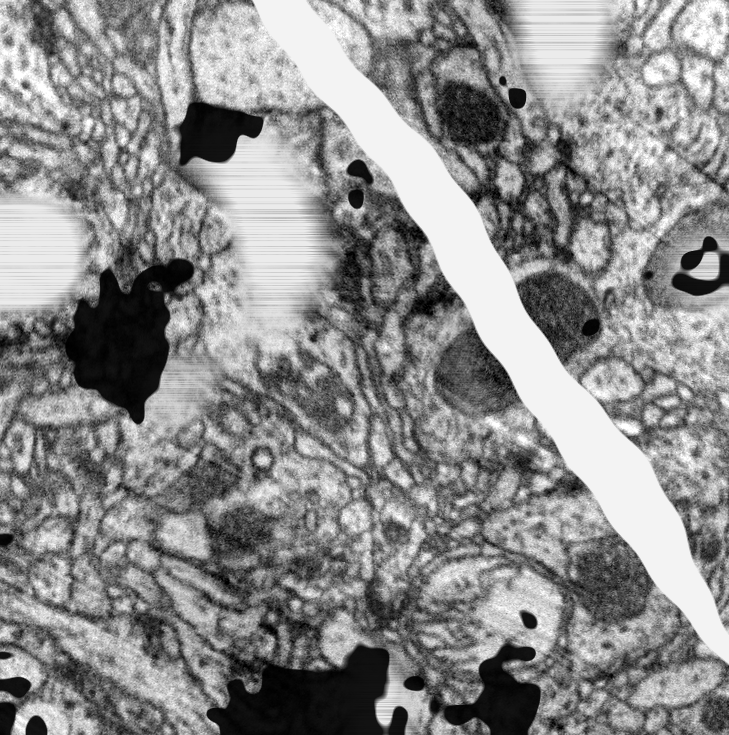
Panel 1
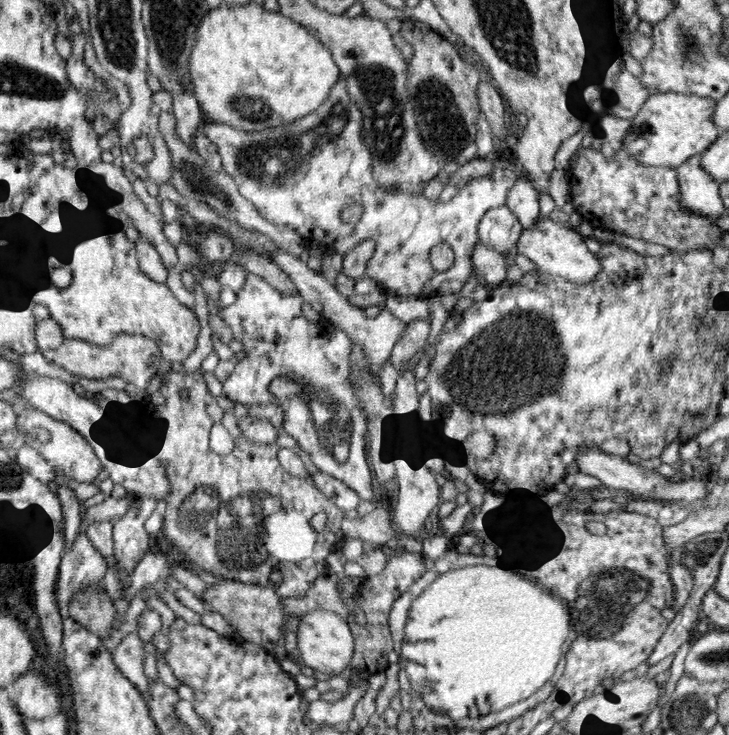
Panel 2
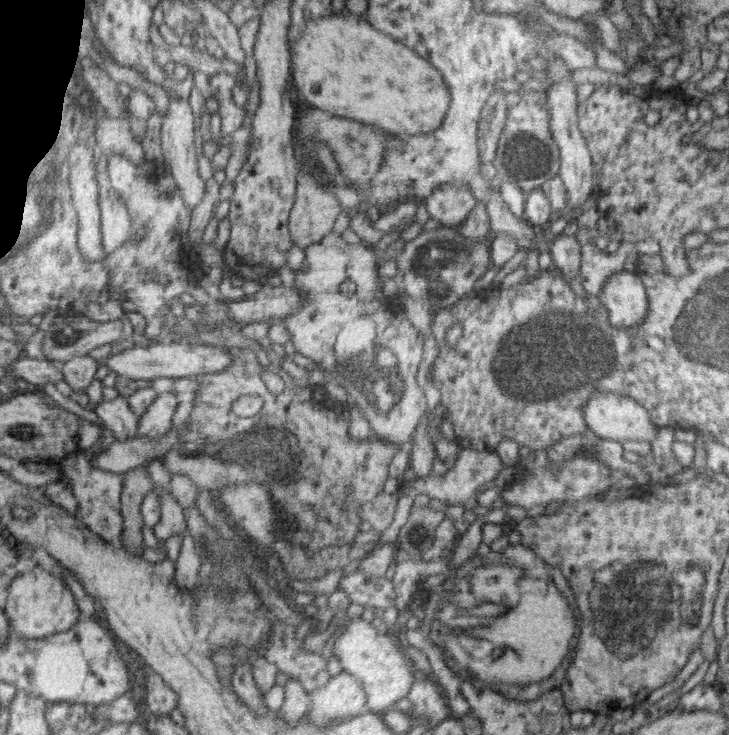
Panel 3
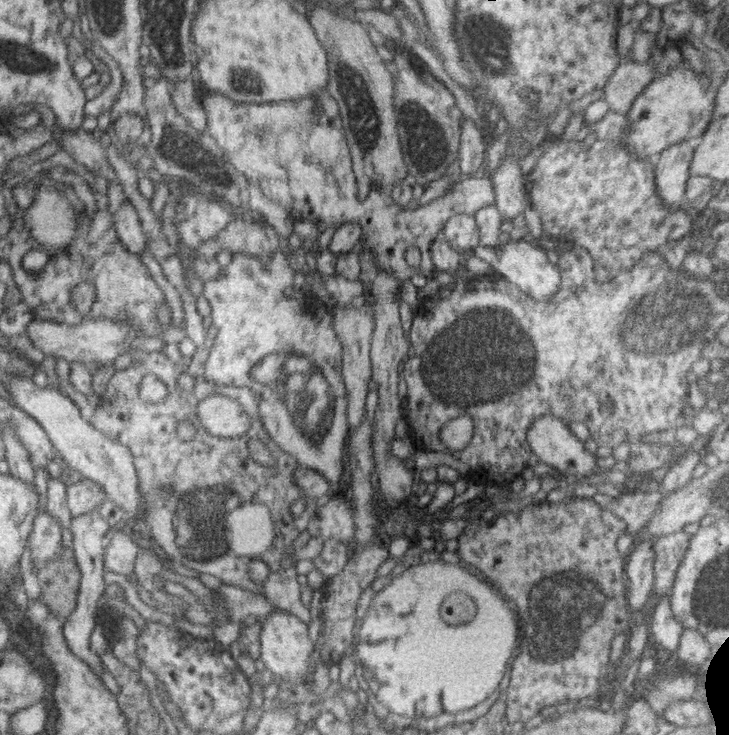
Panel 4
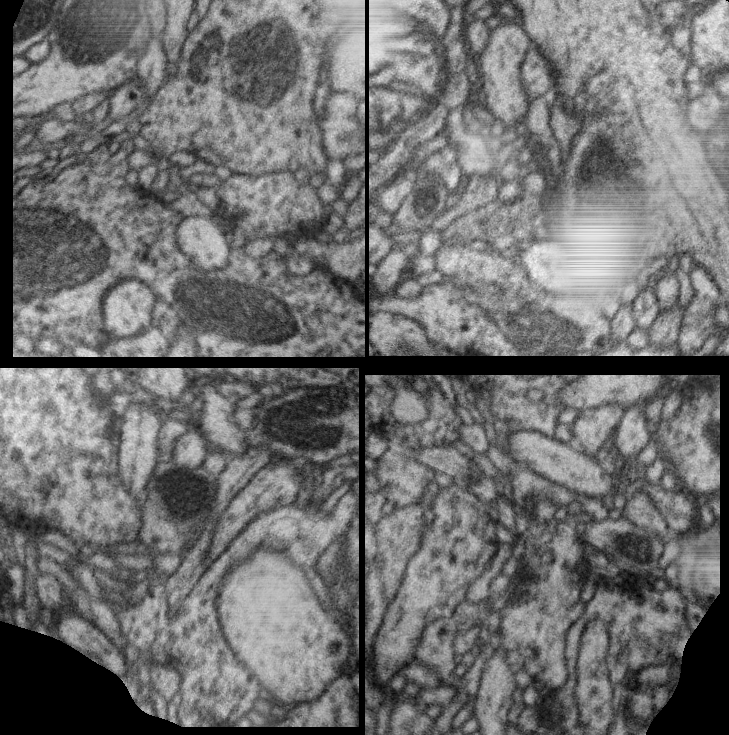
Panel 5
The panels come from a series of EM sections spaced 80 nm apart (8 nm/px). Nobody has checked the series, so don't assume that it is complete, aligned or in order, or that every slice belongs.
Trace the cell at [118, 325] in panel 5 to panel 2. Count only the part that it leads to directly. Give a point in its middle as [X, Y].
[558, 250]

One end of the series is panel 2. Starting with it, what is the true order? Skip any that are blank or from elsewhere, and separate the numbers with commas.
2, 4, 1, 3, 5

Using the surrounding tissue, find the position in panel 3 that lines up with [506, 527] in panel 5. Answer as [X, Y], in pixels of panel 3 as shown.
[215, 280]

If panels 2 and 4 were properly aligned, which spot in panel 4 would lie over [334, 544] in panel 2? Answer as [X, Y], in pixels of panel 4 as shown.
[298, 539]

